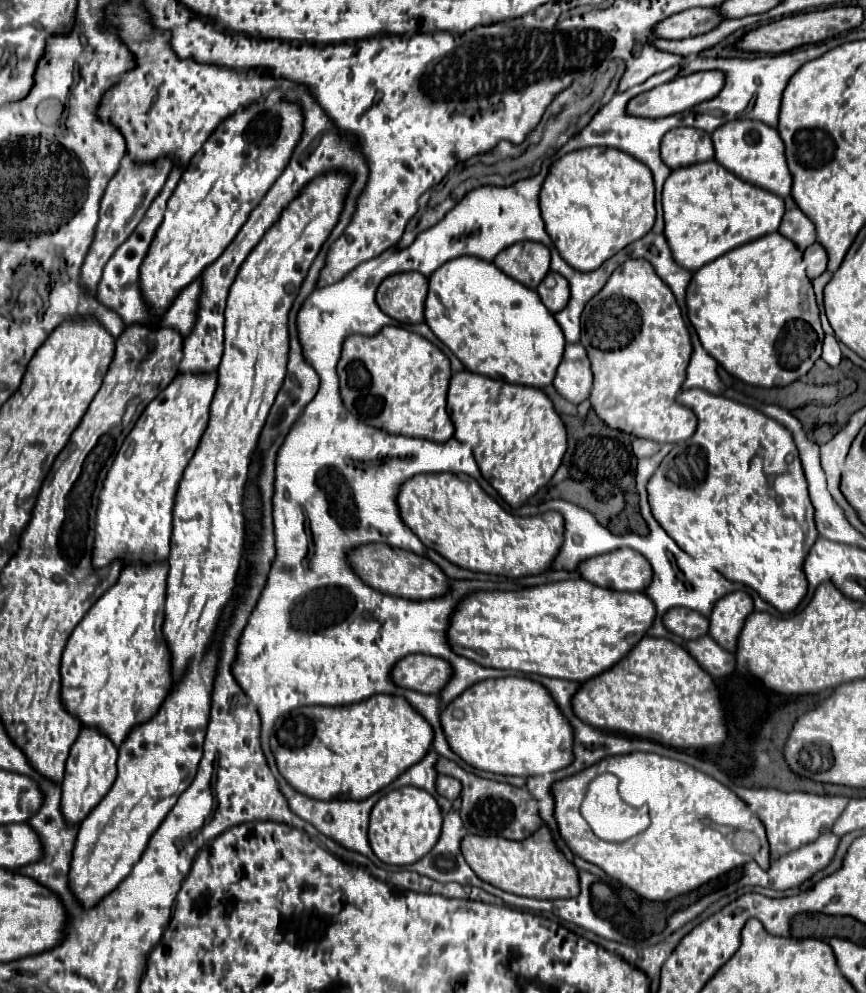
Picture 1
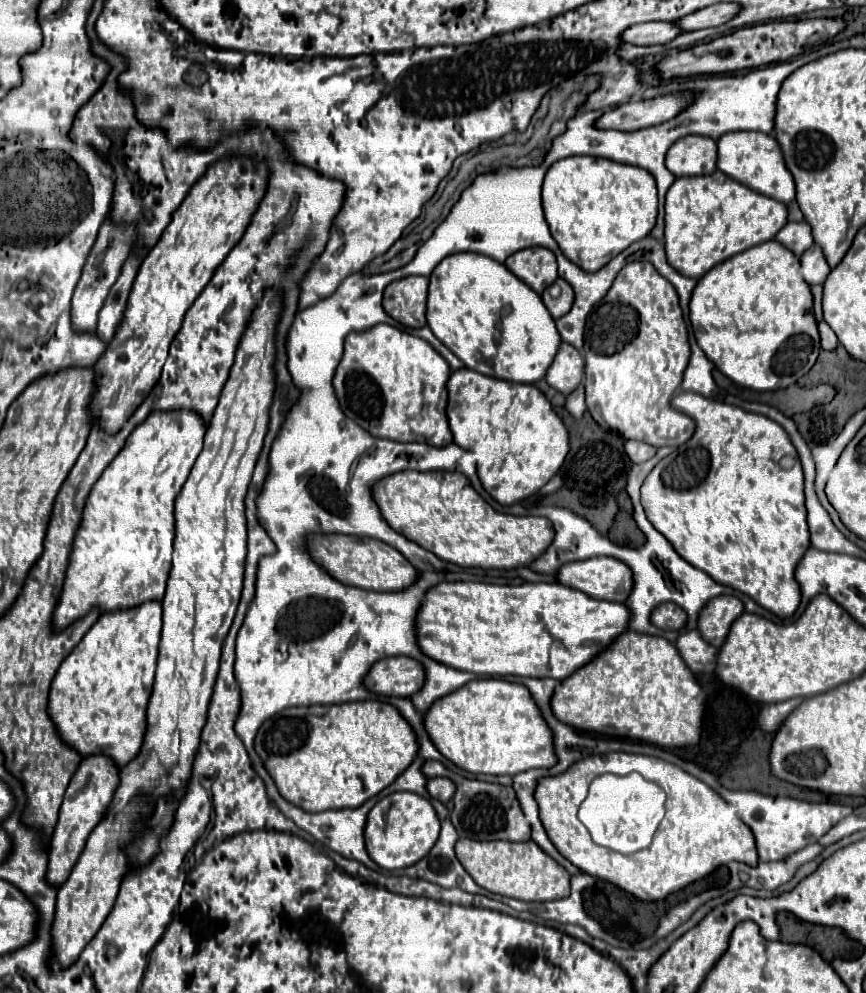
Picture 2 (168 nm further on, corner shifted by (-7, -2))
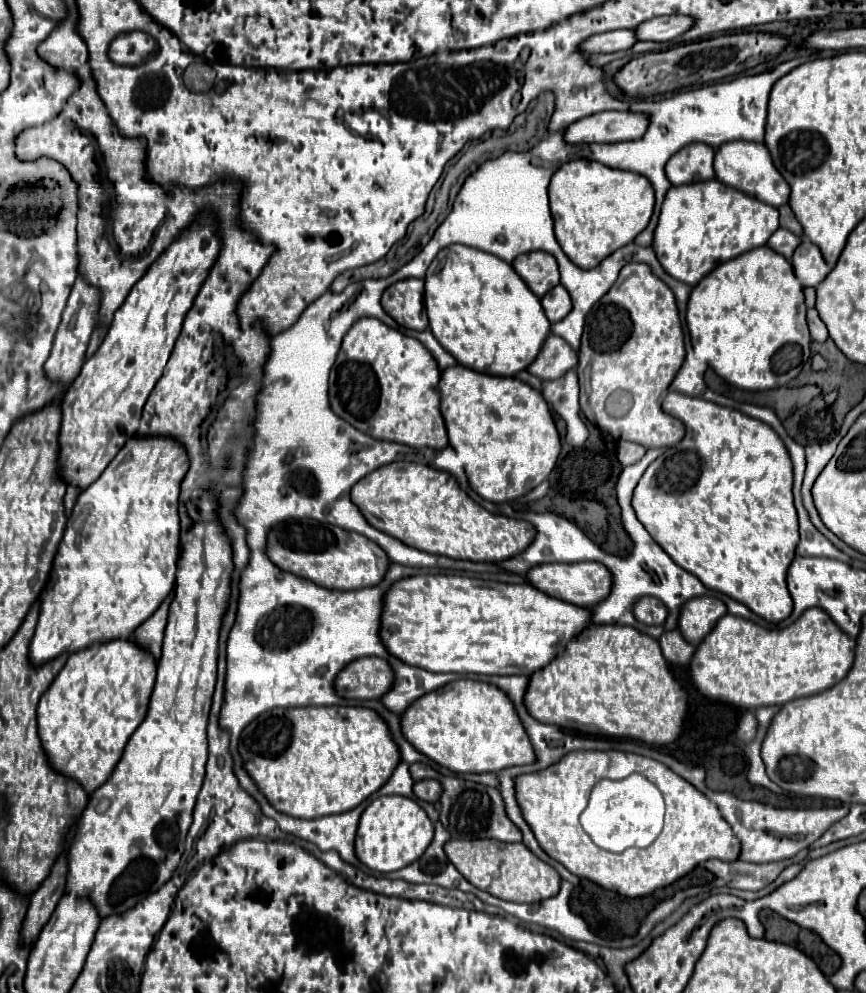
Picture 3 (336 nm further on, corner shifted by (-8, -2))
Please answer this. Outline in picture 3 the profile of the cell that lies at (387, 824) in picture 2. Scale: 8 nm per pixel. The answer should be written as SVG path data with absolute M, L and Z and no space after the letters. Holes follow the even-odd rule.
M402 795L376 797L360 817L356 833L356 855L372 871L390 873L420 859L426 847L432 843L432 837L434 823L428 819L426 811L414 799Z

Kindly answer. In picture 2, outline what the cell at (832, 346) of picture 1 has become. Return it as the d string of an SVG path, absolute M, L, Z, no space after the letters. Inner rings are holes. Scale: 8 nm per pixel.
M819 321L817 327L819 327L819 335L821 335L821 347L827 349L827 351L833 351L833 349L839 345L835 333L831 331L831 327L829 327L825 321ZM821 329L823 329L823 331L821 331Z

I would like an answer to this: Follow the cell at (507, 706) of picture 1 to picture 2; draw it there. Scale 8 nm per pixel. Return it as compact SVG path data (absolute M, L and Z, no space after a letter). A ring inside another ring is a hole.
M473 679L459 687L457 691L437 699L423 715L423 725L437 747L437 751L453 761L459 769L469 773L489 773L489 775L517 775L521 771L533 767L553 767L557 757L553 755L553 739L549 735L549 727L541 719L537 705L533 703L529 691L519 683L509 683L503 679Z

